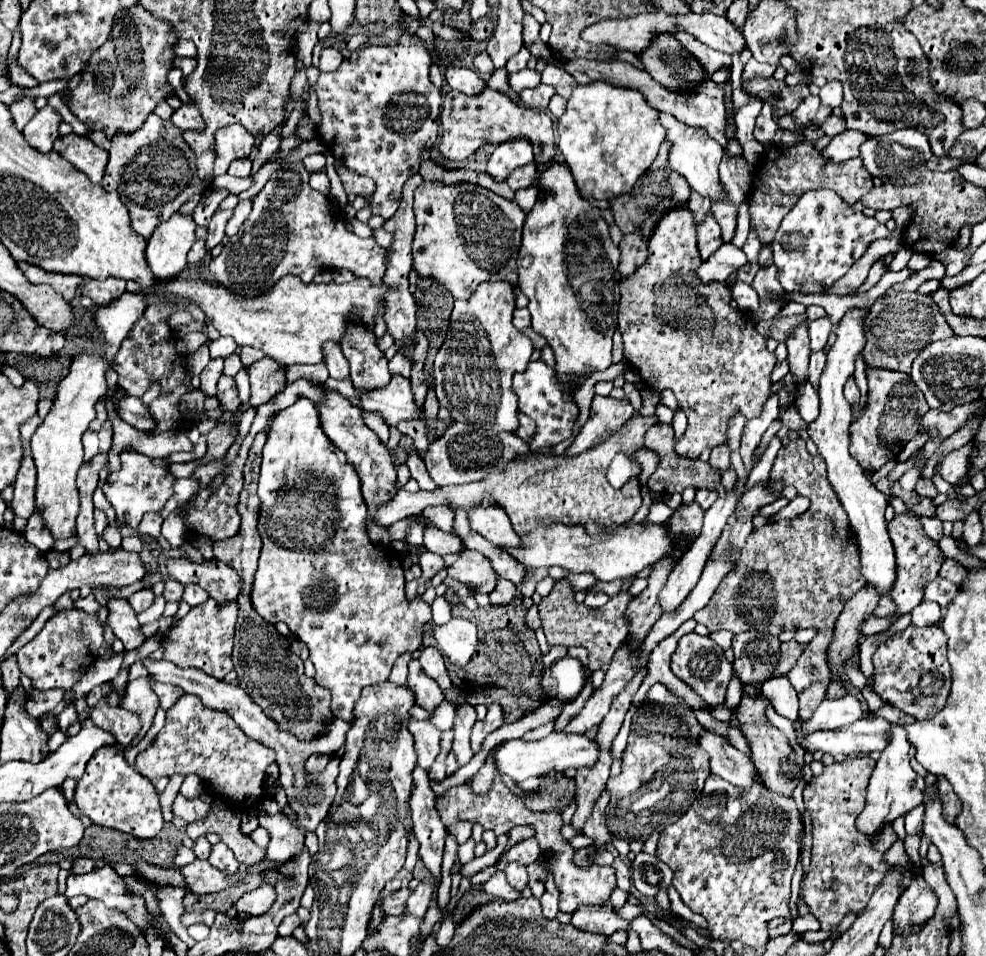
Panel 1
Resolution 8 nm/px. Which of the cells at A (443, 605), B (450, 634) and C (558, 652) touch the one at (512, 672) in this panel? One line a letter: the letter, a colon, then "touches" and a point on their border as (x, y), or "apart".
A: touches (451, 610)
B: touches (477, 642)
C: touches (541, 664)

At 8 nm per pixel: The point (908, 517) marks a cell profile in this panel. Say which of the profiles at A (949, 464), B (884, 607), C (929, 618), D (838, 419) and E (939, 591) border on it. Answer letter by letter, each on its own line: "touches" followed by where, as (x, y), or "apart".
A: apart
B: touches (894, 603)
C: touches (915, 605)
D: touches (894, 555)
E: touches (927, 583)

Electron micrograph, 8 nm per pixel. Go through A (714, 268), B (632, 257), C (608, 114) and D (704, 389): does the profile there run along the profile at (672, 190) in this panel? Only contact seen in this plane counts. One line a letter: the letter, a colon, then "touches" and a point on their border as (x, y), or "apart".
A: apart
B: touches (641, 232)
C: touches (621, 195)
D: touches (663, 216)

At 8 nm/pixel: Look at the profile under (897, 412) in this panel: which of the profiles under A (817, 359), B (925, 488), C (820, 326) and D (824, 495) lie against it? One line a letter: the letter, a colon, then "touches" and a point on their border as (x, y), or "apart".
A: apart
B: apart
C: apart
D: apart

